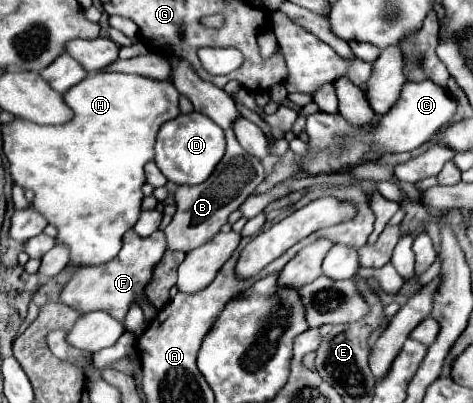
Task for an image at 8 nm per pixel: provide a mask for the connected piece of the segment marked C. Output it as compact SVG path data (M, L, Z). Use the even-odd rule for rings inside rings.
M421 81L421 83L405 83L397 105L393 105L389 113L381 117L381 123L369 127L353 127L339 113L337 115L313 113L307 117L309 153L301 157L301 171L317 175L347 165L357 165L367 151L375 151L379 155L413 151L423 143L427 143L441 127L449 125L455 109L457 103L447 93L447 89L435 85L433 81Z

